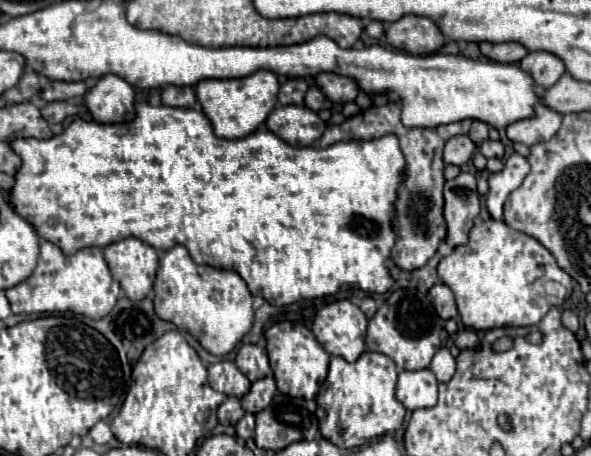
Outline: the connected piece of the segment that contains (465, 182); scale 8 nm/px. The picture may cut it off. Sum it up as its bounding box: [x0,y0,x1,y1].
[445,173,479,247]

